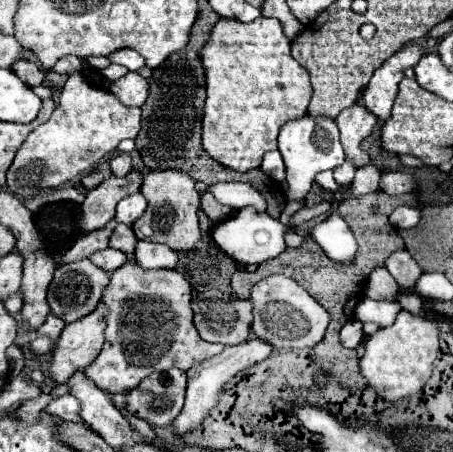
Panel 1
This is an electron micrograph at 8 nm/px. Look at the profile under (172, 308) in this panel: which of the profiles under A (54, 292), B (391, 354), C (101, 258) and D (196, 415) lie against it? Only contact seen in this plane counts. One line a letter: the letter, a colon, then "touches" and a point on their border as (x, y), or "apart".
A: touches (106, 285)
B: apart
C: touches (120, 266)
D: touches (206, 358)

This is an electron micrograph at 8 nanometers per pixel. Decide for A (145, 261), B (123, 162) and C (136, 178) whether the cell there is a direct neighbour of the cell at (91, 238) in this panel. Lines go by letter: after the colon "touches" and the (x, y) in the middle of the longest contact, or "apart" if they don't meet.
A: apart
B: apart
C: touches (100, 227)

